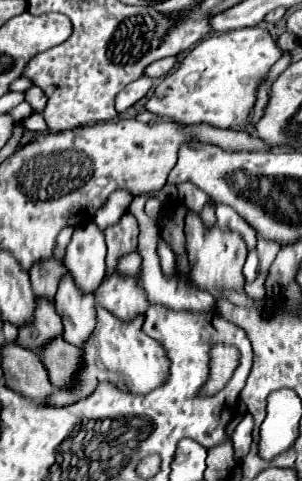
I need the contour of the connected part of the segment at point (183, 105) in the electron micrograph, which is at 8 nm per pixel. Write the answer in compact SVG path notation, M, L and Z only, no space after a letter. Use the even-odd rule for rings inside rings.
M257 26L225 32L221 36L211 34L199 42L181 60L177 70L155 88L145 108L151 114L173 118L175 122L205 122L229 130L235 124L249 120L265 76L281 56L283 50L275 44L269 32Z

